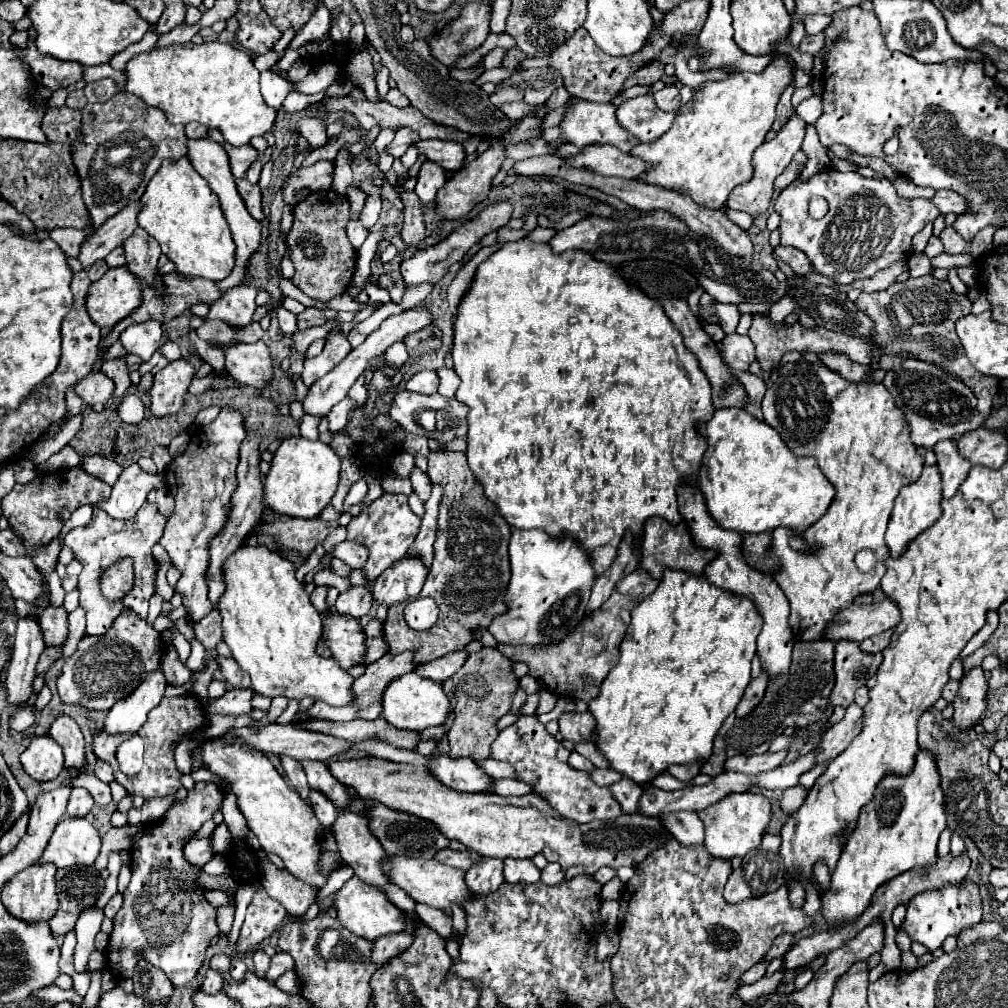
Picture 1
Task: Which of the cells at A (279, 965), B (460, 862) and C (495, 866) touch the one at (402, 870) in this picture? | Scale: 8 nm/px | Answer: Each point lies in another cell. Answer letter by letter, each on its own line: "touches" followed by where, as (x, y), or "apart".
A: apart
B: touches (449, 865)
C: touches (467, 884)

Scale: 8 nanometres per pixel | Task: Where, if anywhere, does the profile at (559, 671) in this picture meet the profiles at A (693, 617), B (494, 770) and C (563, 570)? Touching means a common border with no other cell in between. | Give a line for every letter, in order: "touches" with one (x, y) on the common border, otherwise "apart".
A: touches (622, 639)
B: apart
C: touches (544, 645)

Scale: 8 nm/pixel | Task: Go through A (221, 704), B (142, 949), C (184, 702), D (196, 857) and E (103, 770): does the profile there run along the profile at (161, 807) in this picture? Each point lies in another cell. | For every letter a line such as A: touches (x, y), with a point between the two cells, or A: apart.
A: apart
B: touches (162, 817)
C: touches (160, 796)
D: apart
E: apart

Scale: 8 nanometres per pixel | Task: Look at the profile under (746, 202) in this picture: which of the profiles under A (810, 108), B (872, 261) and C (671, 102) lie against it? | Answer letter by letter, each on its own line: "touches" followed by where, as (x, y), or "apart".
A: touches (801, 118)
B: touches (772, 199)
C: apart

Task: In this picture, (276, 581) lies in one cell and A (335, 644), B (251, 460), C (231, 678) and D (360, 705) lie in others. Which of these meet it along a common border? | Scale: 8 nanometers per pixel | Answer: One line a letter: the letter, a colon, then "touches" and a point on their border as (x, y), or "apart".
A: touches (339, 664)
B: touches (222, 575)
C: touches (243, 669)
D: touches (339, 706)

